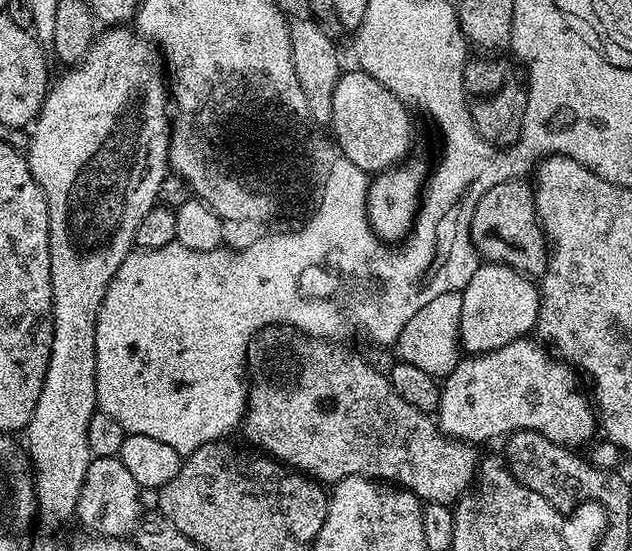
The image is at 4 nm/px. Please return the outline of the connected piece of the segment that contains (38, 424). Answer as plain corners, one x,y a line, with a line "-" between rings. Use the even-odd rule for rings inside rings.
105,28
92,42
84,58
65,68
64,74
51,82
44,96
44,106
31,130
32,142
26,148
28,166
38,187
42,187
48,208
52,284
50,363
46,367
42,395
38,395
38,403
34,403
34,415
30,415
26,430
26,457
36,486
38,519
40,517
52,529
76,517
78,495
93,459
86,431
90,419
98,411
94,351
98,311
110,279
114,279
118,267
122,267
129,253
133,252
138,223
142,223
146,211
157,205
158,189
170,173
170,101
166,96
166,73
157,50
150,48
149,44
138,40
131,28

